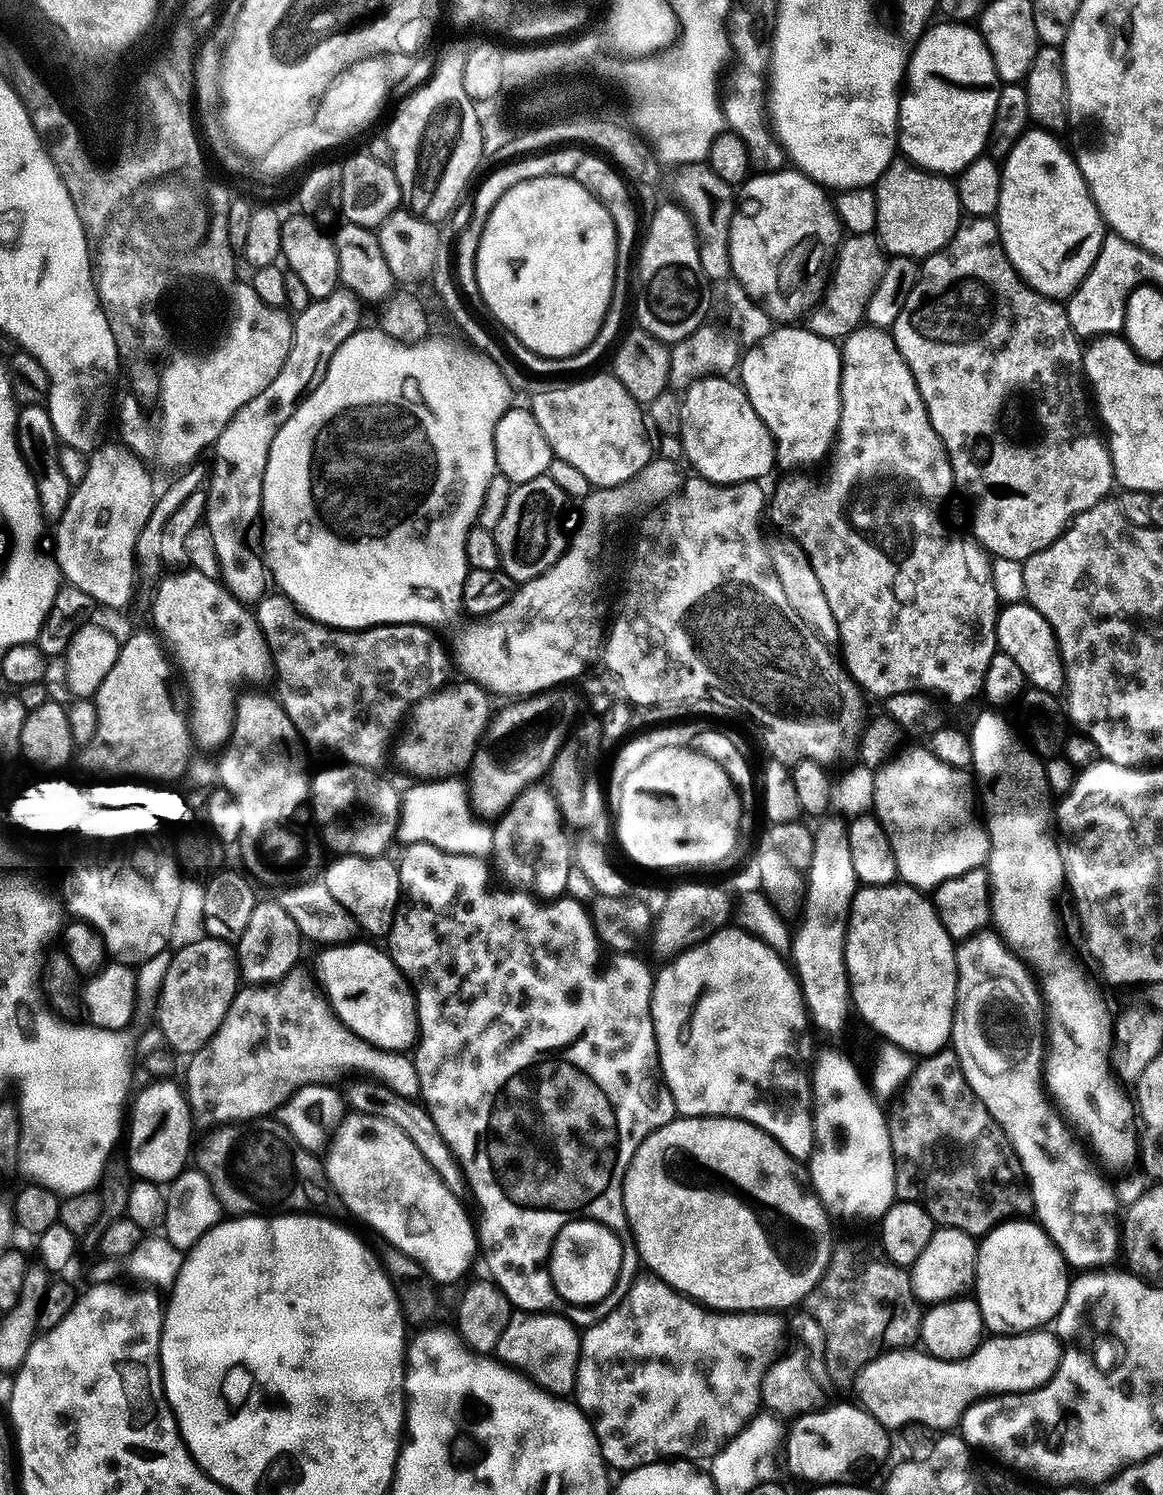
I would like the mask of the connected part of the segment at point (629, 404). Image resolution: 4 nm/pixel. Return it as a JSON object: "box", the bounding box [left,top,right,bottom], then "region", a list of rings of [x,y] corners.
{"box":[530,374,654,489],"region":[[[607,374],[608,376],[590,376],[585,375],[585,380],[576,380],[573,384],[564,384],[561,388],[548,388],[545,392],[540,392],[530,401],[530,407],[534,418],[538,422],[538,426],[542,426],[542,434],[546,434],[546,442],[550,442],[553,457],[562,462],[570,462],[570,466],[574,466],[582,474],[586,474],[586,478],[597,489],[602,488],[618,488],[627,485],[635,476],[642,471],[651,460],[654,459],[654,444],[648,441],[649,425],[646,423],[645,409],[631,396],[626,390],[626,386],[622,386],[622,382],[618,382],[615,374]]]}

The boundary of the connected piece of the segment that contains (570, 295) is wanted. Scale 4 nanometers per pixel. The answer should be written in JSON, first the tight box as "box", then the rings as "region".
{"box":[476,176,616,359],"region":[[[543,176],[542,178],[530,178],[502,194],[498,198],[498,206],[490,210],[490,218],[482,230],[482,238],[478,242],[478,254],[476,255],[476,277],[478,278],[478,290],[483,307],[492,311],[492,316],[505,328],[505,333],[518,339],[520,343],[540,356],[548,356],[550,359],[562,359],[564,356],[572,356],[580,352],[591,343],[603,324],[604,316],[612,305],[612,289],[615,286],[615,262],[616,262],[616,231],[610,214],[586,190],[577,180],[571,176]]]}

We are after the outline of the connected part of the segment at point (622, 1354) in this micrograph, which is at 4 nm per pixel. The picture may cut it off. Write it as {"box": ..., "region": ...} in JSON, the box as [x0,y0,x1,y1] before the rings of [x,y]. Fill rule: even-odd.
{"box":[574,1274,786,1469],"region":[[[651,1274],[641,1275],[633,1280],[630,1290],[613,1312],[606,1314],[606,1318],[602,1318],[596,1324],[587,1325],[583,1329],[580,1338],[580,1361],[576,1363],[574,1400],[580,1411],[592,1421],[592,1429],[598,1438],[600,1453],[609,1469],[641,1468],[647,1464],[656,1464],[659,1460],[674,1460],[677,1458],[693,1462],[704,1462],[717,1456],[750,1423],[753,1416],[761,1411],[760,1391],[762,1390],[764,1375],[785,1347],[784,1328],[786,1332],[786,1320],[785,1317],[783,1320],[780,1316],[783,1315],[777,1314],[775,1311],[718,1312],[711,1308],[705,1308],[703,1304],[684,1296],[681,1292],[676,1292],[667,1282],[657,1280]]]}

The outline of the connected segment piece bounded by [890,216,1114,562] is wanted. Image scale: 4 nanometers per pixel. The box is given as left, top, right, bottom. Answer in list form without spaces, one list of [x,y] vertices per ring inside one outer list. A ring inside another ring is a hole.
[[[973,216],[965,219],[961,223],[959,230],[954,234],[954,238],[950,238],[950,242],[942,250],[938,250],[934,254],[923,257],[922,263],[919,265],[920,277],[914,286],[914,290],[910,290],[910,298],[906,298],[906,306],[902,306],[902,314],[898,314],[898,318],[890,329],[894,342],[898,346],[898,350],[902,354],[902,358],[906,362],[906,366],[910,366],[910,370],[914,374],[914,382],[918,386],[918,390],[922,394],[922,402],[928,411],[930,422],[934,426],[934,430],[938,434],[938,438],[942,438],[944,448],[948,451],[948,457],[952,463],[952,477],[957,485],[960,484],[966,491],[972,495],[972,532],[977,544],[984,549],[985,552],[993,557],[1001,556],[1002,558],[1014,558],[1023,562],[1026,558],[1030,558],[1030,554],[1038,554],[1038,550],[1042,550],[1046,546],[1050,546],[1056,541],[1060,535],[1064,533],[1065,528],[1071,524],[1072,519],[1078,514],[1082,514],[1086,510],[1090,510],[1090,506],[1094,506],[1100,500],[1105,499],[1109,495],[1108,492],[1114,488],[1114,477],[1112,475],[1112,456],[1108,453],[1108,445],[1098,433],[1092,429],[1092,424],[1088,421],[1088,408],[1090,412],[1090,404],[1084,401],[1084,392],[1086,396],[1086,380],[1082,375],[1082,365],[1084,363],[1084,354],[1082,351],[1081,337],[1077,336],[1076,331],[1070,326],[1070,318],[1068,317],[1067,307],[1059,299],[1044,296],[1040,292],[1034,291],[1030,285],[1022,279],[1016,272],[1016,267],[1010,262],[1010,258],[1004,249],[1004,243],[1000,241],[1000,230],[995,219],[986,216]]]

